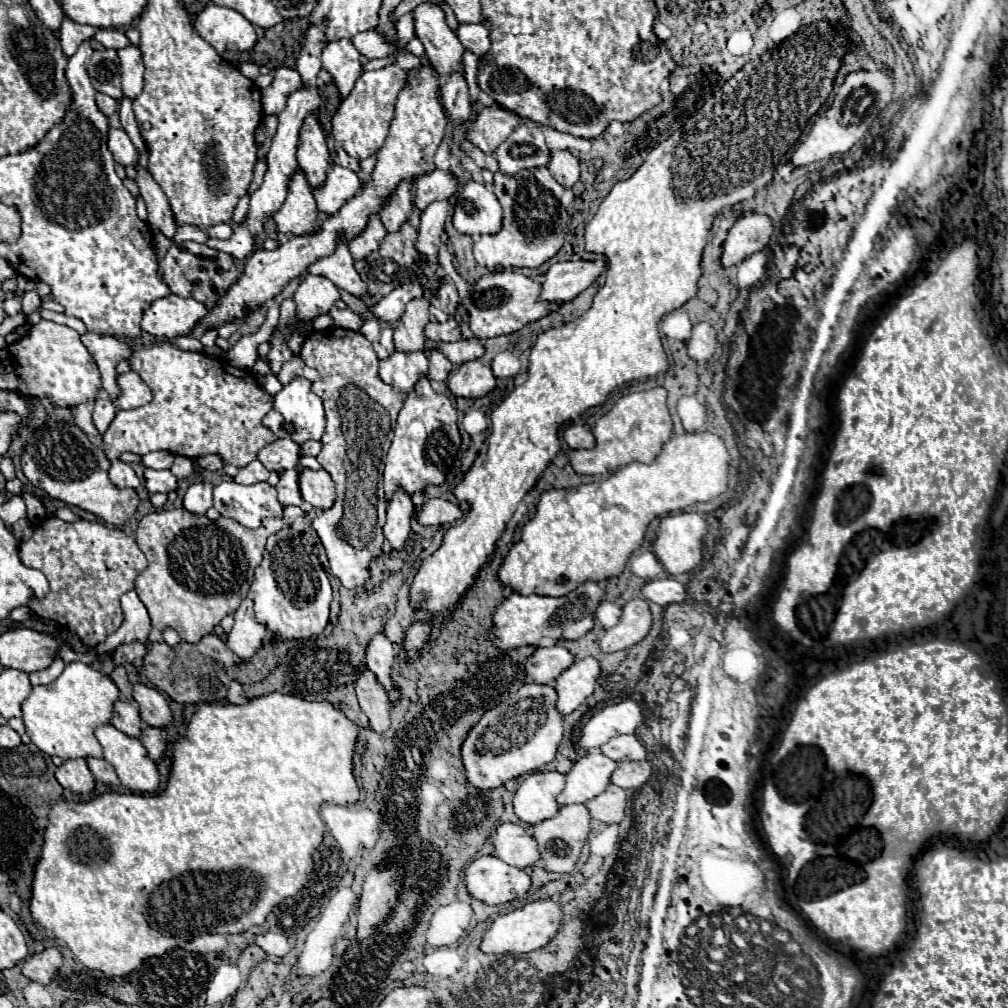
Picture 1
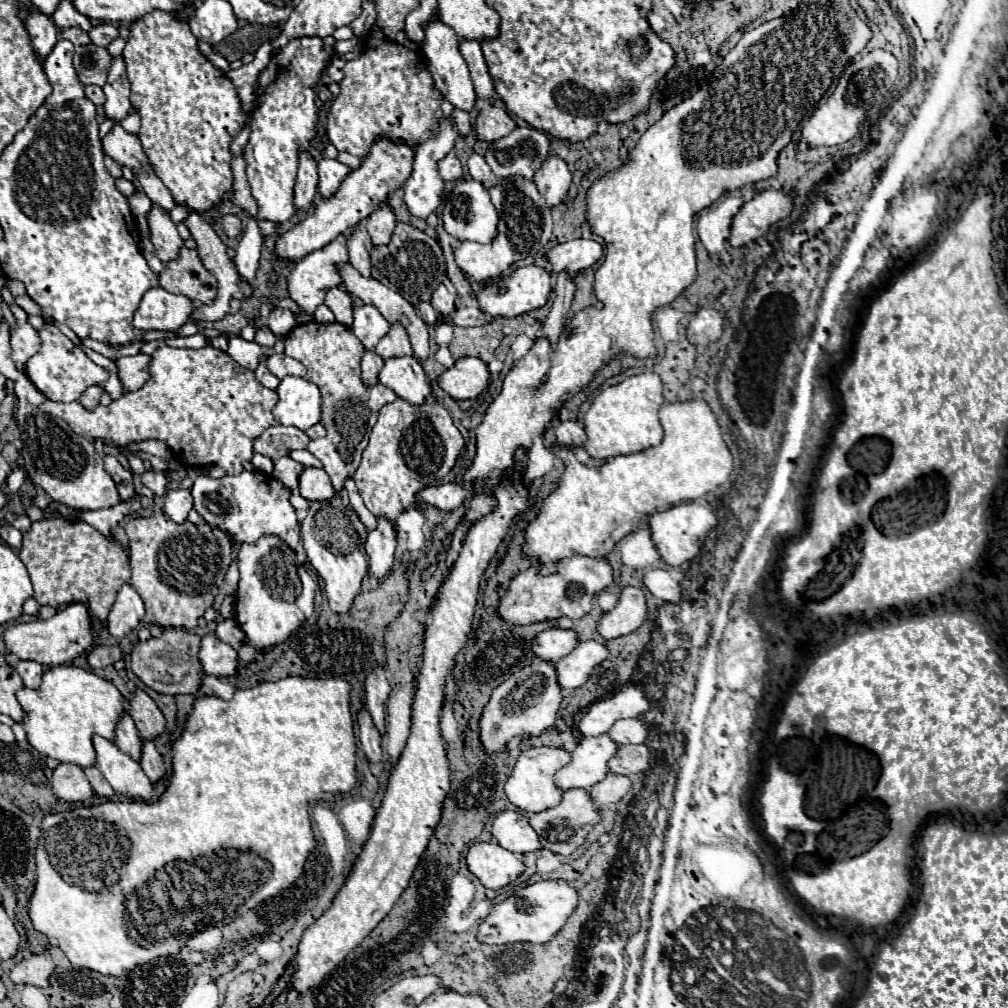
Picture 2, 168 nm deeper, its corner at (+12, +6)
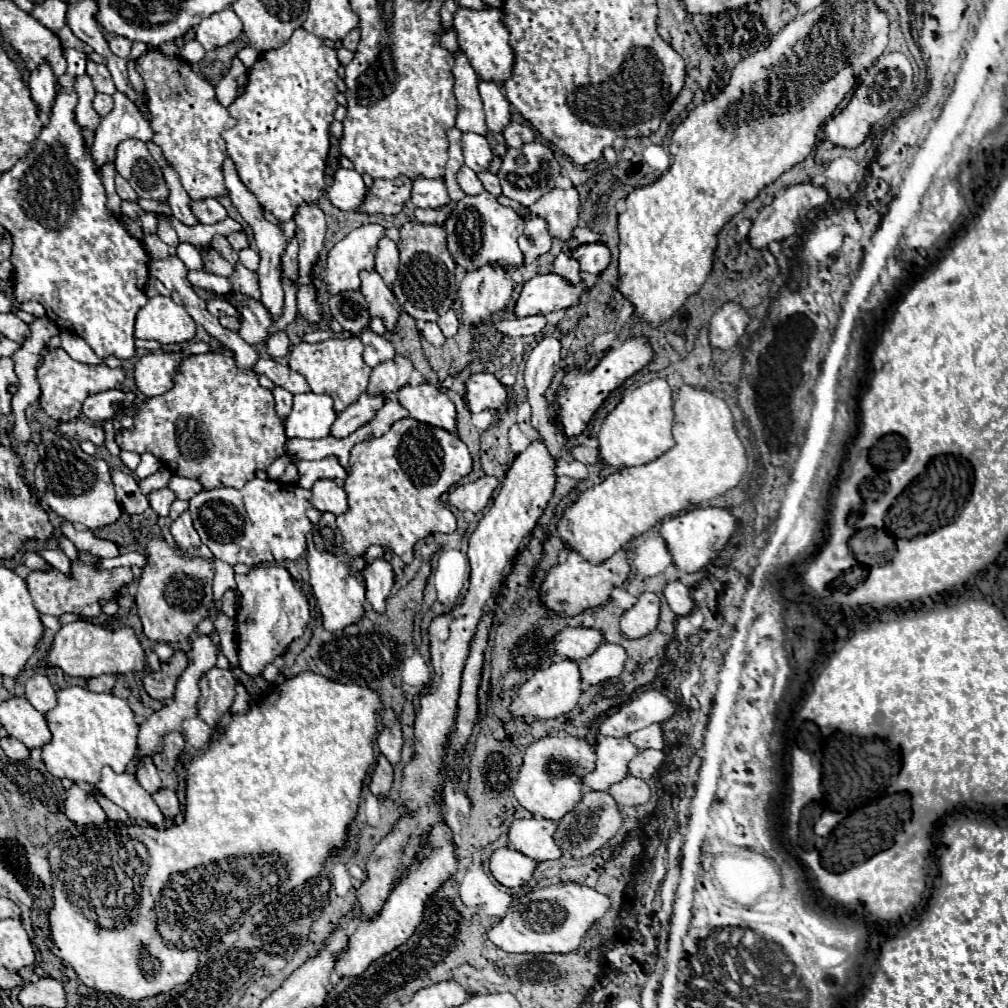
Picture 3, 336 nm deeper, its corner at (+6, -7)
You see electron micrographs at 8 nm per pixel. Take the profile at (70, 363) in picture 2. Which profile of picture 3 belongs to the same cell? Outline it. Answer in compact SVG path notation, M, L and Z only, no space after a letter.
M56 348L48 350L42 366L38 368L38 384L40 384L40 406L54 420L74 420L80 414L82 402L100 390L110 390L122 386L126 378L126 370L122 366L108 368L104 364L84 364L68 356L66 350Z

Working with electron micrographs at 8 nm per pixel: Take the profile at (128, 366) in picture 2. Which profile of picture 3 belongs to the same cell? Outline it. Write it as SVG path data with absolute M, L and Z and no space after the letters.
M150 352L142 356L134 370L134 380L140 392L146 396L158 396L172 388L172 378L176 376L176 370L180 362L188 358L186 352Z

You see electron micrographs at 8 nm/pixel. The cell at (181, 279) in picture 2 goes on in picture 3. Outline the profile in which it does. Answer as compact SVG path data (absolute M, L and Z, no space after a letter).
M216 296L216 298L212 298L208 302L208 312L214 314L214 316L234 316L234 318L240 318L240 312L232 304L228 304L222 296Z

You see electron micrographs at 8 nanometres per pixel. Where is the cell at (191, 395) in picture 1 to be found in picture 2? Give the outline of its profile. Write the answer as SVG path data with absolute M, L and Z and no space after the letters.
M158 347L150 355L150 379L140 391L122 393L118 401L94 411L84 409L78 401L56 403L46 399L40 411L64 419L74 433L82 437L104 437L114 445L128 445L148 439L164 441L178 463L192 467L218 465L228 475L242 473L242 463L250 461L252 441L276 421L272 407L276 393L256 381L250 369L240 367L228 353L214 347L176 349Z

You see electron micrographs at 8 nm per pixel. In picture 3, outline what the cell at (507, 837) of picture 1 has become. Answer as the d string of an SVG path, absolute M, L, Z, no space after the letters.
M546 818L514 820L508 832L510 846L538 862L556 860L562 856L562 850L554 842L556 830L558 830L556 820L546 820Z

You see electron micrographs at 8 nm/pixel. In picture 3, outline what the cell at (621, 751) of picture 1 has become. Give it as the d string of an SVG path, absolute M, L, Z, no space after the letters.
M652 724L652 726L646 726L642 730L636 730L628 736L628 740L632 744L636 744L640 750L644 750L644 748L662 750L664 748L664 736L662 736L660 724Z

